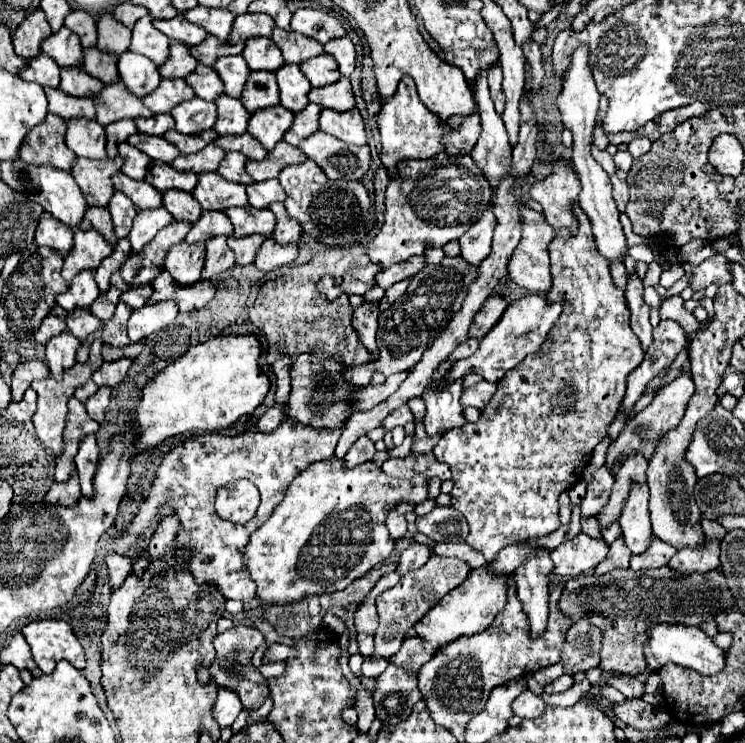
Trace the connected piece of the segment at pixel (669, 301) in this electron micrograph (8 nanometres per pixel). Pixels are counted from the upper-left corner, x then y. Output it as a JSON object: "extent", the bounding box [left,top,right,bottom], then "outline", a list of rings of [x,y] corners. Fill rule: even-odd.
{"extent":[660,296,704,334],"outline":[[[670,296],[664,300],[664,304],[660,306],[660,320],[666,318],[676,318],[676,322],[680,322],[680,326],[688,326],[688,334],[694,334],[698,330],[698,326],[704,326],[702,322],[698,322],[692,312],[688,312],[684,308],[684,300],[682,296]]]}

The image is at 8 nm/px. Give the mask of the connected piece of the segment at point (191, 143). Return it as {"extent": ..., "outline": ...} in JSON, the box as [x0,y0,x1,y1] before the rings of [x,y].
{"extent":[164,130,218,154],"outline":[[[168,130],[168,132],[164,134],[164,138],[170,140],[182,154],[194,154],[194,152],[204,150],[204,146],[212,144],[212,142],[218,138],[218,134],[216,134],[214,130],[204,130],[204,132],[200,132],[200,134],[184,136],[184,134],[176,132],[176,130]]]}

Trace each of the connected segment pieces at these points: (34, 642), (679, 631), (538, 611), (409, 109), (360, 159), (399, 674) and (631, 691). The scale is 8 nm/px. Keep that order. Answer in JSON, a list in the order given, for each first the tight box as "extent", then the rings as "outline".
[{"extent":[22,620,84,674],"outline":[[[40,620],[22,628],[26,642],[32,648],[32,658],[44,674],[50,674],[58,660],[68,660],[74,668],[84,670],[84,648],[64,620]]]},{"extent":[644,624,726,676],"outline":[[[654,624],[648,630],[648,644],[644,646],[644,654],[650,670],[658,670],[668,662],[692,668],[704,676],[714,676],[726,664],[726,650],[714,644],[714,640],[702,628],[688,626],[670,626],[670,624]]]},{"extent":[514,550,552,638],"outline":[[[542,550],[536,556],[530,556],[528,562],[514,572],[516,580],[516,594],[520,596],[522,608],[530,622],[532,638],[542,636],[548,626],[550,614],[550,580],[548,574],[552,572],[552,558],[550,552]]]},{"extent":[378,76,450,176],"outline":[[[404,76],[398,84],[398,90],[384,98],[378,126],[382,136],[380,160],[388,168],[390,176],[396,172],[396,164],[404,158],[430,158],[444,152],[444,136],[450,132],[450,128],[420,102],[412,76]]]},{"extent":[300,132,370,180],"outline":[[[324,132],[302,140],[300,150],[314,160],[330,180],[360,180],[370,168],[370,148],[344,144]]]},{"extent":[372,664,422,724],"outline":[[[388,664],[388,668],[376,678],[376,690],[372,694],[376,716],[386,724],[398,724],[406,720],[412,712],[412,706],[422,698],[416,674]]]},{"extent":[606,676,644,698],"outline":[[[612,676],[612,678],[606,678],[608,684],[612,684],[616,690],[620,690],[626,698],[642,698],[644,696],[644,684],[638,680],[638,678],[618,678]]]}]

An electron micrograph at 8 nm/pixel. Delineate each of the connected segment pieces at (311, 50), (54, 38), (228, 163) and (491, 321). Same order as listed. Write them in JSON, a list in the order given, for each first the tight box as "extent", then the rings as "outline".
[{"extent":[272,28,324,64],"outline":[[[274,28],[272,40],[282,50],[284,62],[288,62],[288,64],[302,64],[304,60],[324,54],[322,44],[318,44],[316,40],[312,40],[304,34],[298,34],[298,32],[286,32],[286,30]]]},{"extent":[42,28,84,68],"outline":[[[62,28],[60,32],[46,38],[42,44],[42,52],[52,56],[60,68],[78,68],[84,60],[80,40],[68,28]]]},{"extent":[218,152,254,186],"outline":[[[228,152],[224,156],[224,160],[220,162],[220,168],[218,168],[218,174],[224,176],[226,180],[230,182],[238,182],[238,184],[244,184],[244,186],[250,186],[254,184],[254,180],[248,176],[246,172],[246,156],[240,154],[240,152]]]},{"extent":[470,296,508,340],"outline":[[[490,296],[490,298],[484,302],[482,310],[476,312],[476,316],[474,316],[474,320],[472,320],[472,326],[470,326],[470,336],[472,336],[472,338],[478,338],[478,340],[484,338],[484,336],[492,330],[492,326],[500,320],[500,316],[504,314],[506,306],[508,306],[508,300],[506,300],[506,298]]]}]

